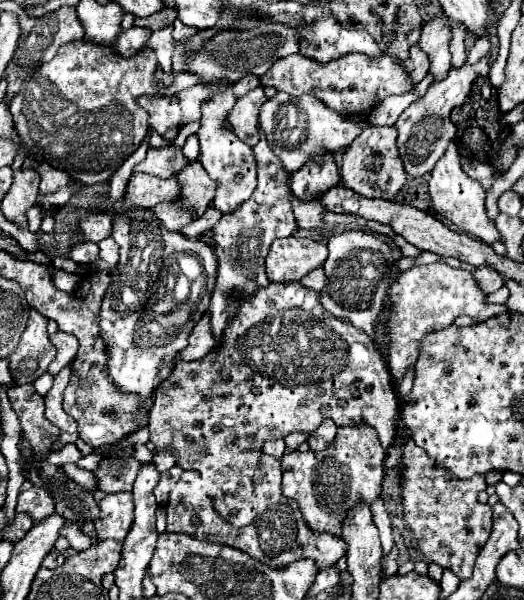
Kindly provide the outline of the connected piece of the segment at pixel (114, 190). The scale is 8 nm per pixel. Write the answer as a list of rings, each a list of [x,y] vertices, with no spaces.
[[[146,136],[146,140],[142,142],[142,146],[112,174],[112,180],[110,180],[110,202],[114,204],[116,200],[122,200],[122,194],[124,194],[124,188],[126,188],[126,184],[128,184],[128,178],[132,176],[132,168],[140,162],[140,160],[144,160],[144,156],[146,156],[146,152],[148,152],[148,138],[150,136]]]

